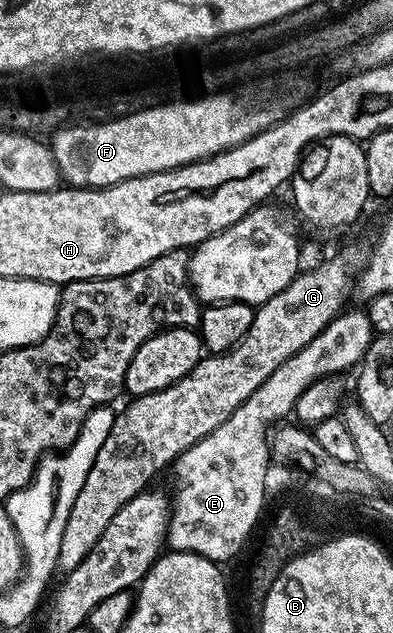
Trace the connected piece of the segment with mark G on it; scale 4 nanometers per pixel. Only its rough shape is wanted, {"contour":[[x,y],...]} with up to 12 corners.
{"contour":[[369,241],[305,267],[228,352],[129,399],[57,569],[345,311]]}

